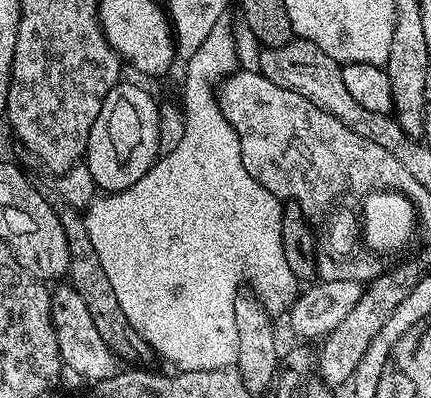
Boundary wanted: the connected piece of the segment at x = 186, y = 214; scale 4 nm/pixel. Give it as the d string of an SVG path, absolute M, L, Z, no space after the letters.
M227 24L217 25L206 37L197 52L191 58L186 59L187 75L181 85L183 91L183 102L181 109L185 120L185 137L181 139L181 144L177 148L166 151L157 161L133 184L128 190L116 190L104 193L96 197L93 203L85 210L87 227L89 228L89 240L93 240L93 248L97 248L97 257L105 268L105 276L109 276L109 284L113 284L113 292L117 292L117 304L121 304L121 312L125 320L139 335L141 335L156 355L159 354L167 362L172 362L175 368L180 371L185 370L212 370L213 368L225 368L235 366L239 349L237 348L237 320L235 319L235 299L241 293L243 281L251 282L250 289L261 293L261 301L268 311L286 311L291 303L295 301L301 290L299 279L293 276L293 271L289 268L288 261L285 260L285 248L281 240L281 220L283 219L284 203L269 188L261 188L253 176L245 168L241 160L241 144L234 128L225 120L225 116L219 107L217 97L217 87L229 75L235 73L237 69L238 54L235 51L235 31Z

